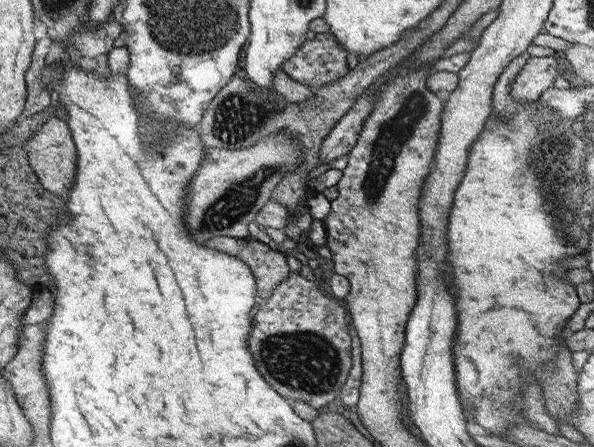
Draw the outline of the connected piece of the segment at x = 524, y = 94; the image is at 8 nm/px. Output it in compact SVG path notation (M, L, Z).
M530 56L514 79L510 93L518 105L536 102L558 76L556 57Z

